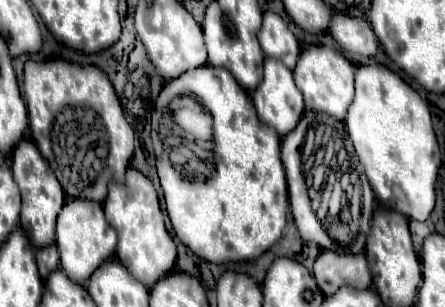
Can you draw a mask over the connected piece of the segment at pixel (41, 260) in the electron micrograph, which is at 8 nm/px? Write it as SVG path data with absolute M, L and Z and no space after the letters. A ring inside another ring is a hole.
M47 246L43 250L35 250L35 258L37 258L39 274L41 274L43 280L47 280L51 270L59 268L59 252L57 252L55 246Z

